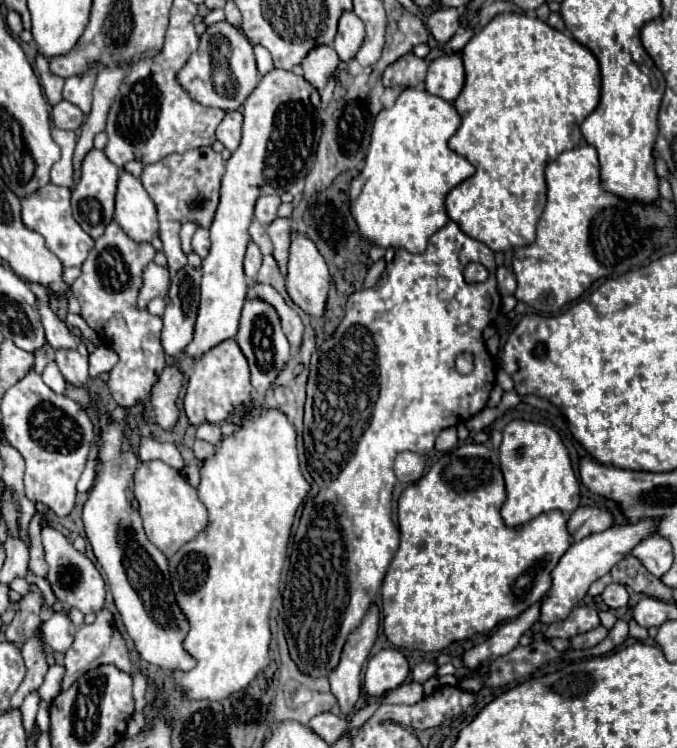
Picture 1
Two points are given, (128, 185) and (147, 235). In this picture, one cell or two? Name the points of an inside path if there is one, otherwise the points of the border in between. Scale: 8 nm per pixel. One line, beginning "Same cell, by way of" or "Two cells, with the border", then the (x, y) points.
Same cell, by way of (137, 194), (140, 234)

